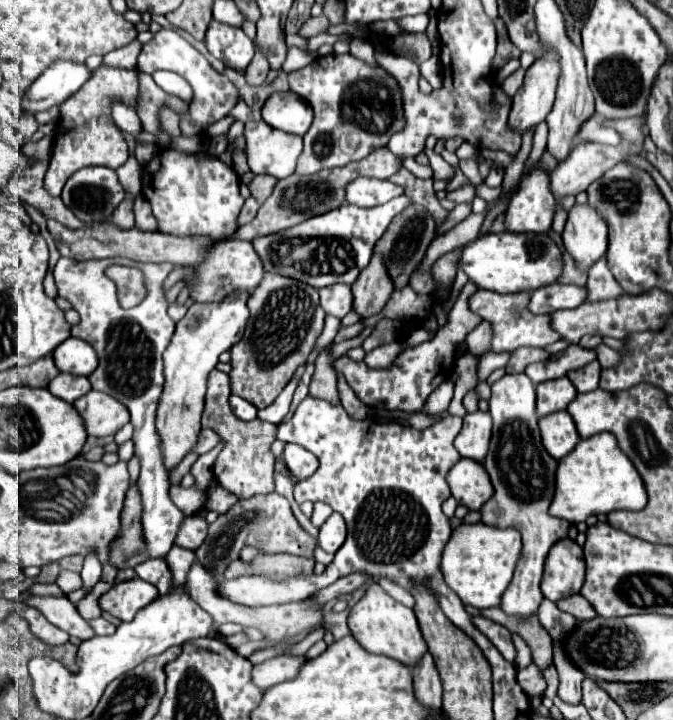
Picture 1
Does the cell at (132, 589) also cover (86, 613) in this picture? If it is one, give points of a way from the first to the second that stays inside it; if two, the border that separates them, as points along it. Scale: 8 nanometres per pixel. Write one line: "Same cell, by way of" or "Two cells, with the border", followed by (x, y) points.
Two cells, with the border (103, 611), (99, 606), (99, 598), (103, 594), (105, 594), (105, 592), (111, 590), (115, 583)

